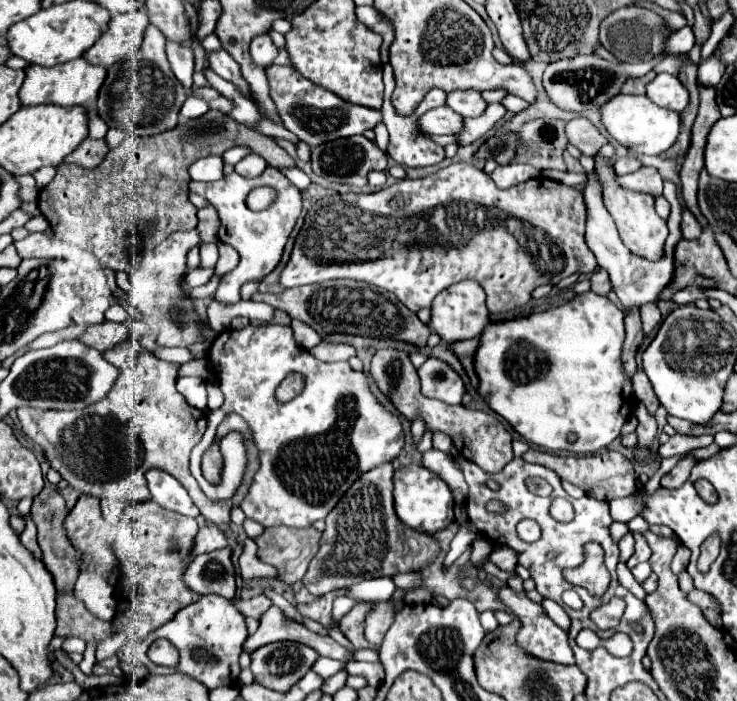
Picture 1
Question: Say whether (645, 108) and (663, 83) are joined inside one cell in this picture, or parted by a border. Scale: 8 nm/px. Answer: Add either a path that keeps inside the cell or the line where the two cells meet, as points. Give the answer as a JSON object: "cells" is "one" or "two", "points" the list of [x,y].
{"cells":"two","points":[[646,95],[658,106],[681,113]]}

